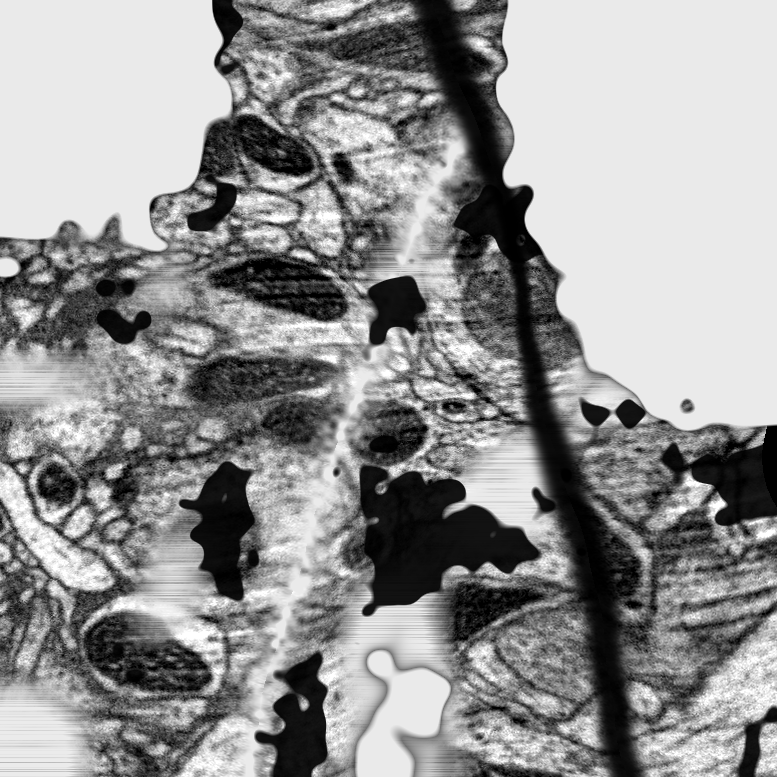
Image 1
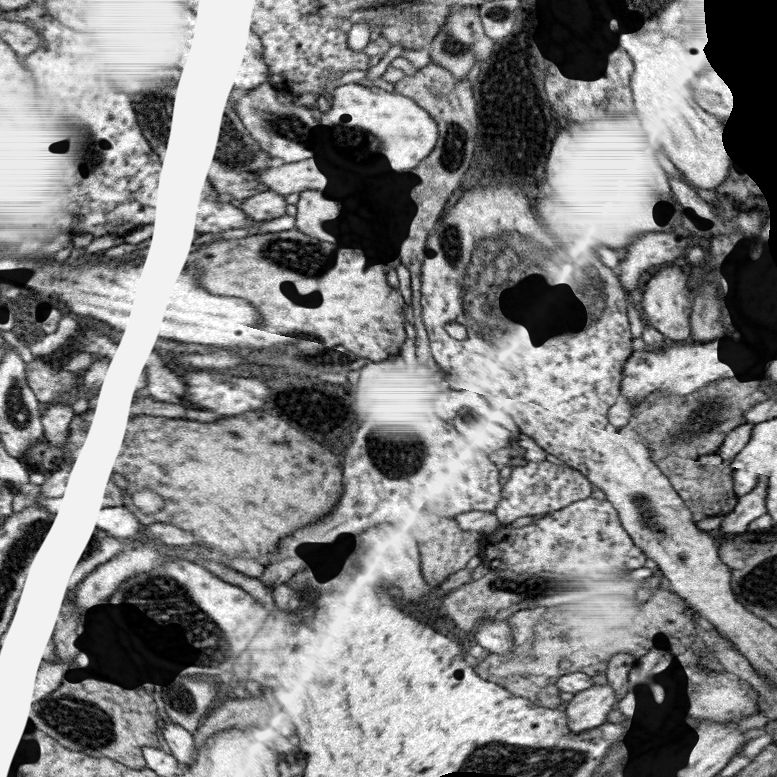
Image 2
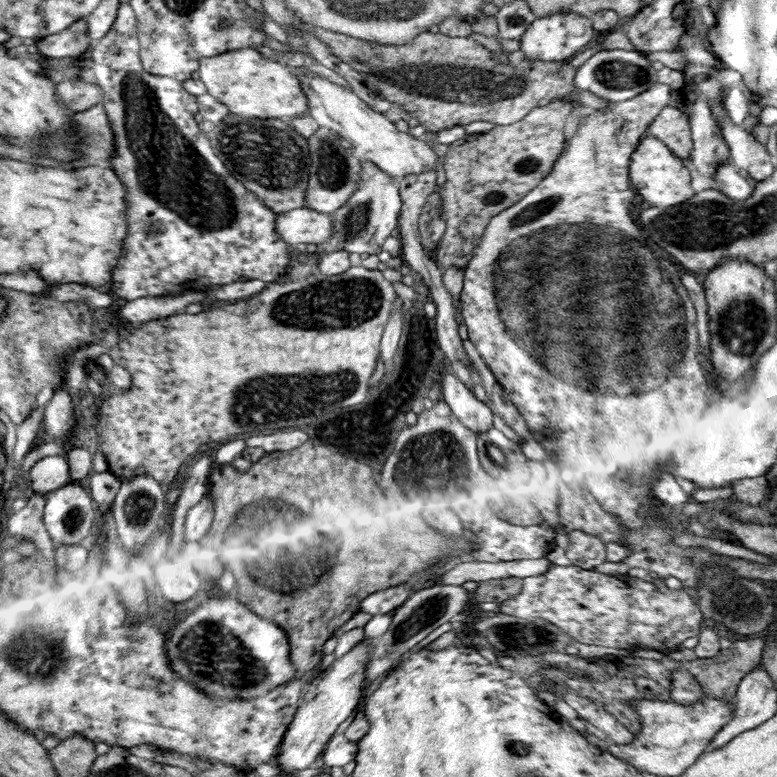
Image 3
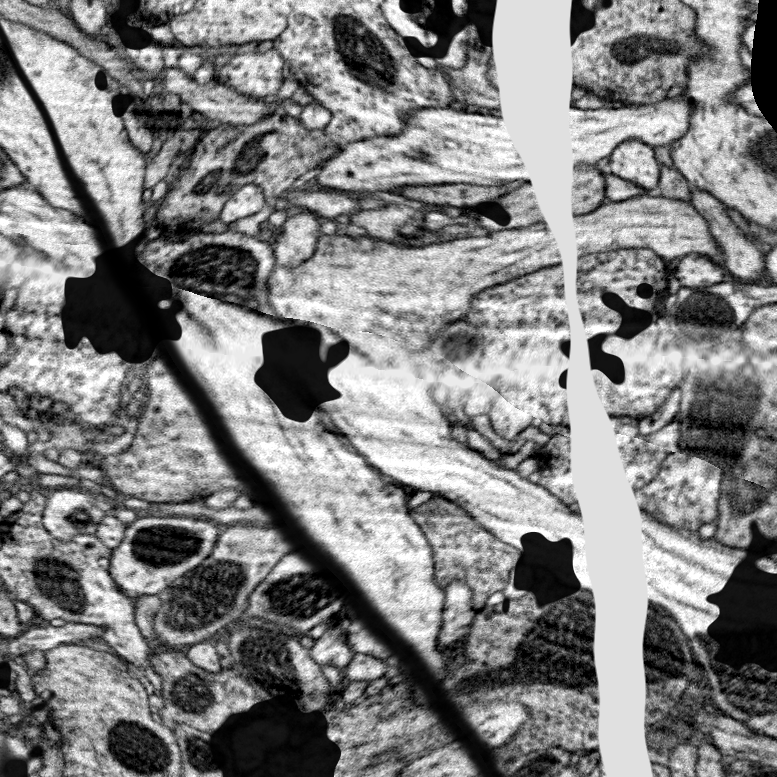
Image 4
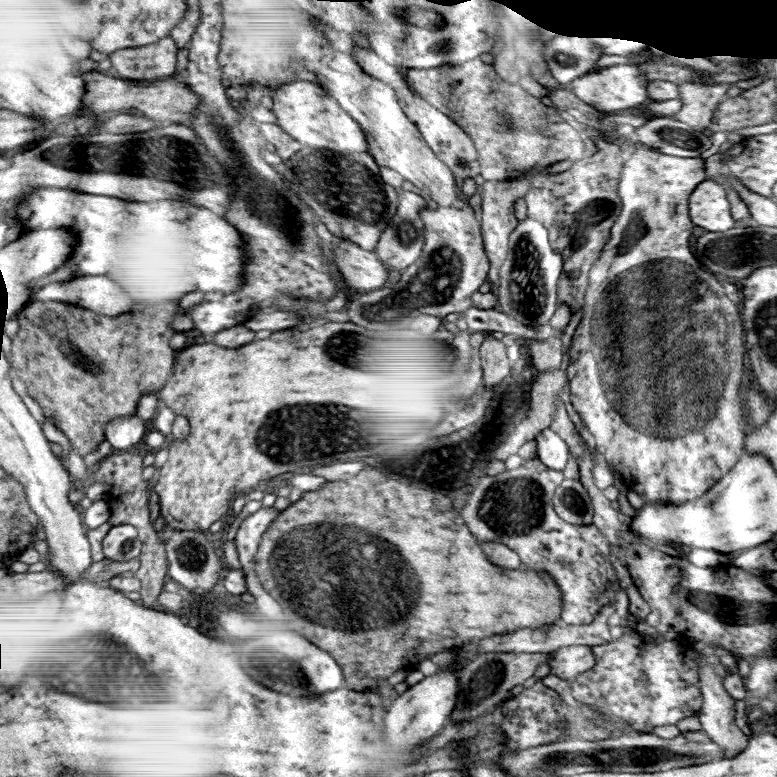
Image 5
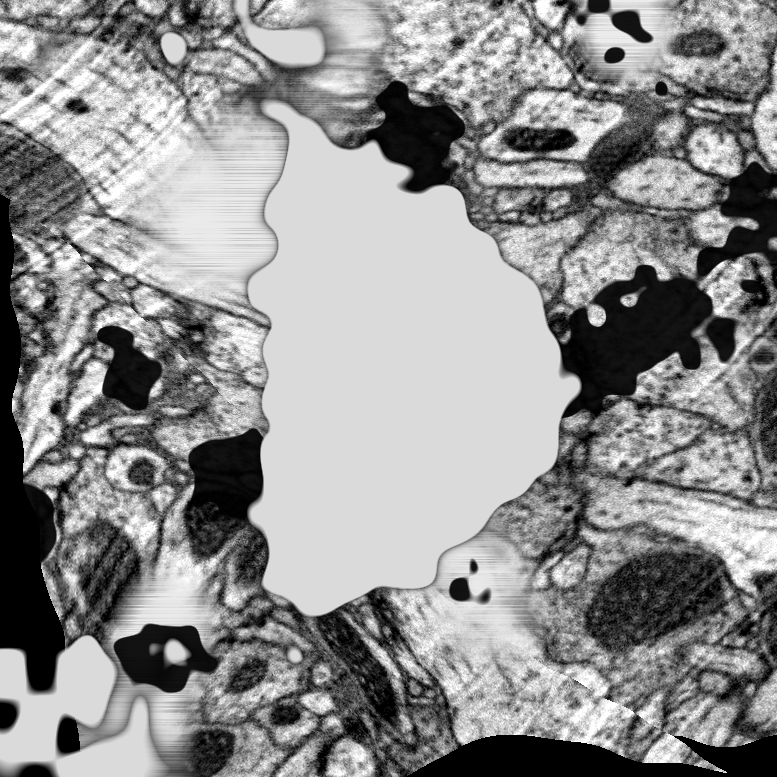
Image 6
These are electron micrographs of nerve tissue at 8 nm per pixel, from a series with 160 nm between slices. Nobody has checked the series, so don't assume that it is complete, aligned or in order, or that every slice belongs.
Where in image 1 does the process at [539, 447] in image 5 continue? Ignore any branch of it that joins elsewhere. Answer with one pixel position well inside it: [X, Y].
[429, 389]

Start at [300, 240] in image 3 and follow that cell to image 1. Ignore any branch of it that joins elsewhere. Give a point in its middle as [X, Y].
[255, 205]

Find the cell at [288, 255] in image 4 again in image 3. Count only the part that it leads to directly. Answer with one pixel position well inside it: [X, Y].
[370, 217]

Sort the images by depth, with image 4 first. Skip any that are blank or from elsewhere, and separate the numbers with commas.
4, 6, 2, 1, 3, 5

